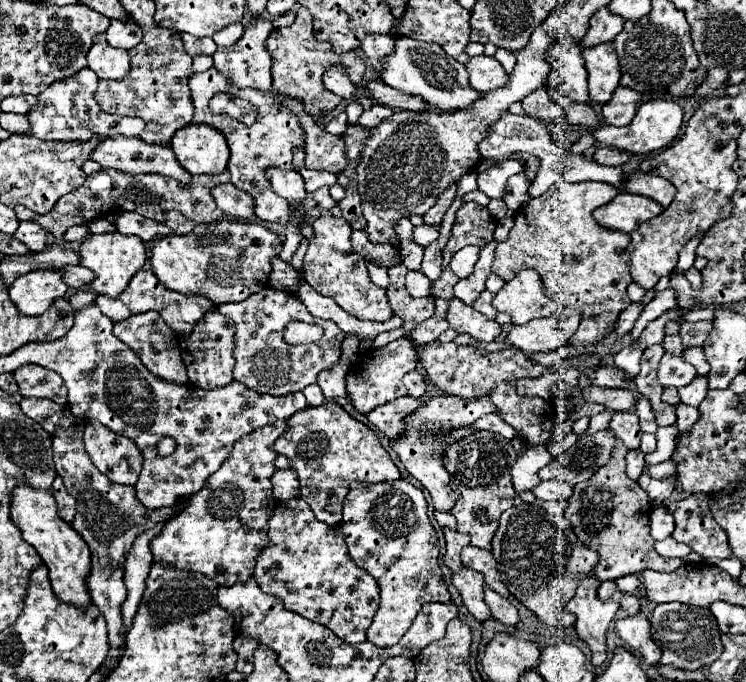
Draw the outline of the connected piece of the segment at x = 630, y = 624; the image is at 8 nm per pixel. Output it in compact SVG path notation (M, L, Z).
M643 614L623 616L615 622L617 636L643 656L645 664L657 664L661 658L661 648L651 640L649 620Z

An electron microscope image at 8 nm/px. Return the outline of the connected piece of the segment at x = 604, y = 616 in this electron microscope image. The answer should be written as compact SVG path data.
M585 576L577 588L577 594L569 602L569 608L573 608L573 614L577 616L575 630L577 636L591 648L593 652L593 666L601 666L607 660L607 646L605 646L605 634L609 624L613 622L619 604L605 604L597 600L597 588L599 580L595 576Z

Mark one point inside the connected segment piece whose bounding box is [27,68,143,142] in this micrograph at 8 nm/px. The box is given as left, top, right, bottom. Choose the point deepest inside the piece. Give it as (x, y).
(67, 111)

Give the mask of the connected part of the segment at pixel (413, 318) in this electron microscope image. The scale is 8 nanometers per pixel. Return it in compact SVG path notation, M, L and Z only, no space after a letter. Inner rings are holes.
M397 264L397 266L389 268L391 284L387 288L387 298L389 298L389 304L391 304L393 312L405 320L403 328L407 332L411 332L417 324L434 315L435 298L427 296L417 299L409 296L407 288L405 288L405 274L407 272L409 270L403 264Z

